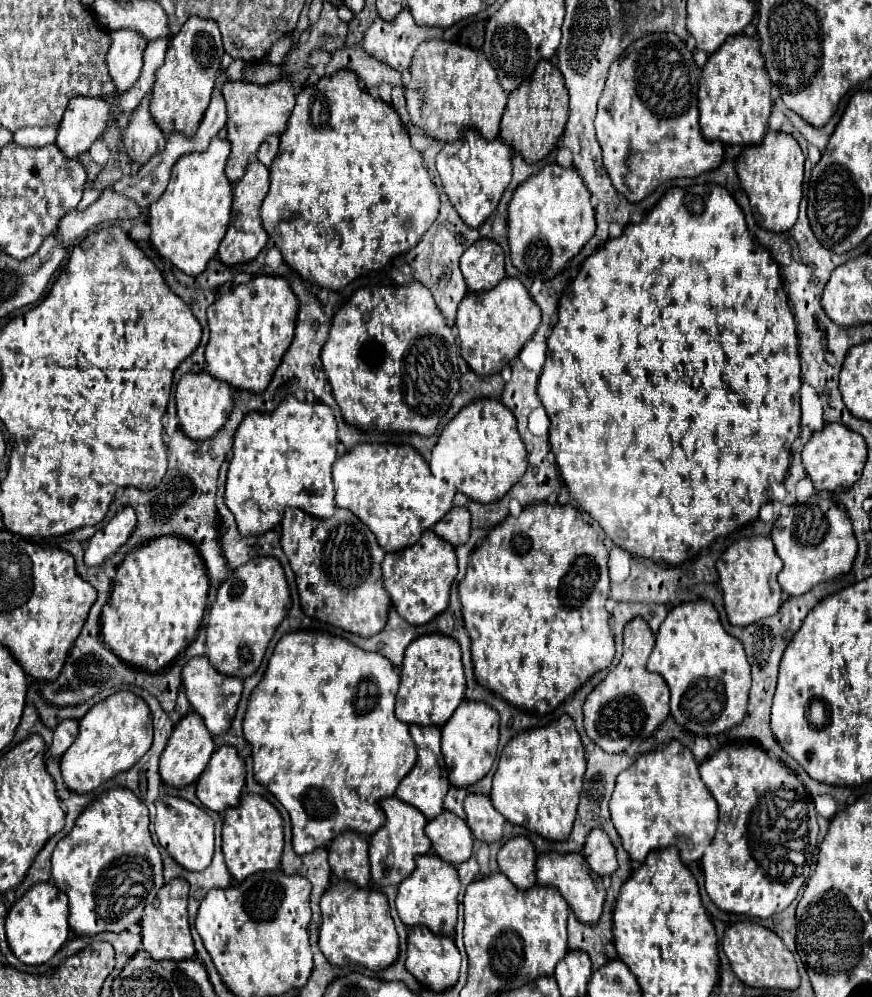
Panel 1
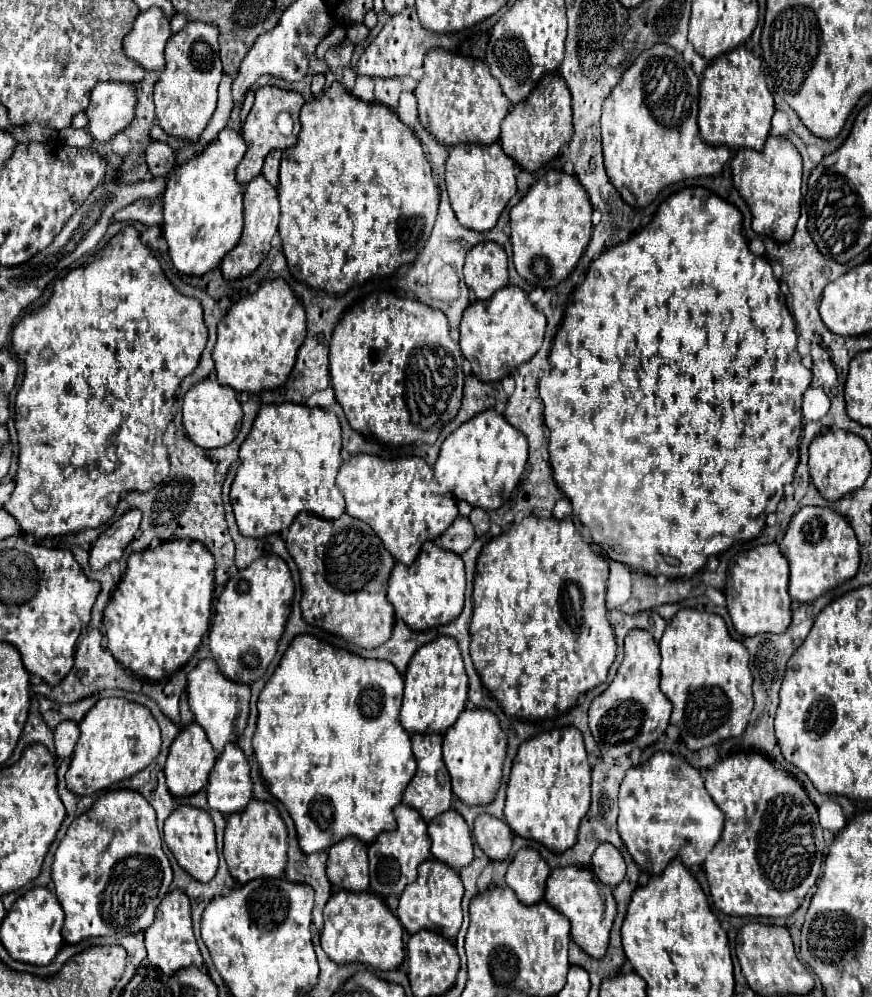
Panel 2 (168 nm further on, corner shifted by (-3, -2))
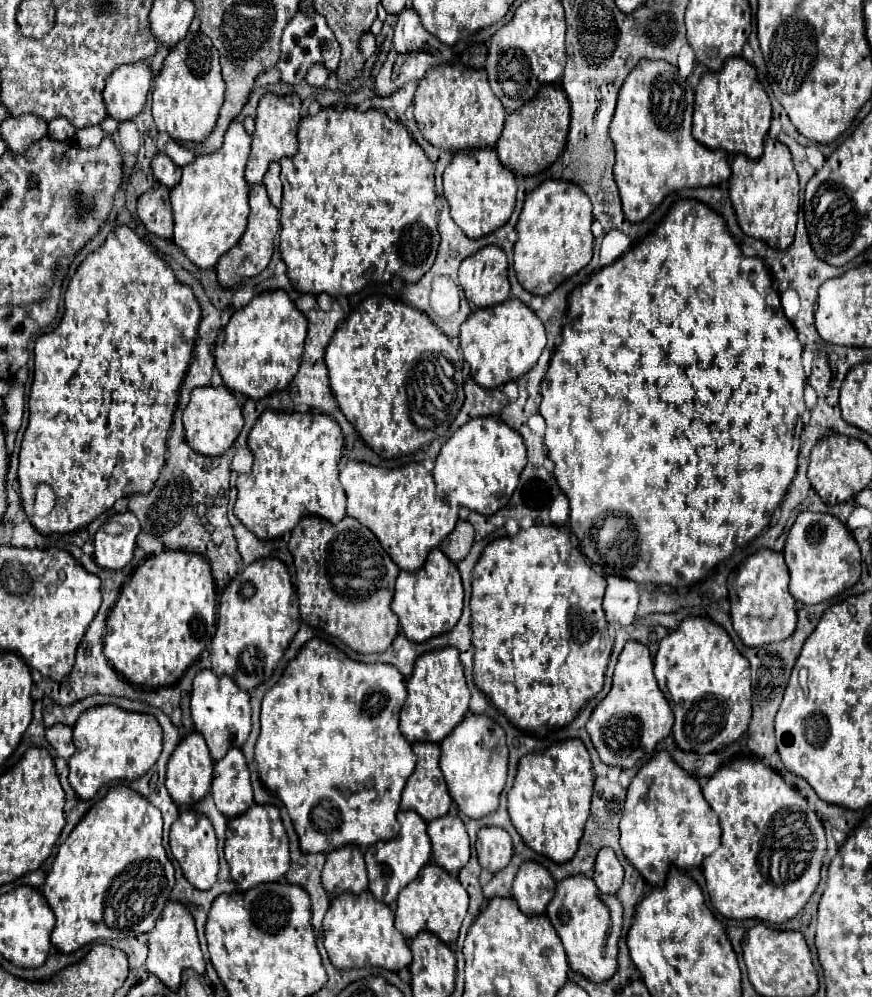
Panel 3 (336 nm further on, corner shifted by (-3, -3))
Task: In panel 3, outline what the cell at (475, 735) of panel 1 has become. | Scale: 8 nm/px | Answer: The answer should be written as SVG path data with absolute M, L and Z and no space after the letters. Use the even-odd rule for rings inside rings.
M466 714L450 736L440 742L440 770L458 810L470 818L482 818L498 808L500 792L506 784L508 746L504 730L484 714Z

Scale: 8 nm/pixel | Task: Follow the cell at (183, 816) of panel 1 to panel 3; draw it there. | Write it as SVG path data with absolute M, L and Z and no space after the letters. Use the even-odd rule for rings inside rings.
M194 810L180 812L178 820L170 828L170 850L174 858L178 860L184 876L188 882L198 890L210 890L216 882L218 874L218 852L216 852L216 834L212 828L212 822L202 814Z

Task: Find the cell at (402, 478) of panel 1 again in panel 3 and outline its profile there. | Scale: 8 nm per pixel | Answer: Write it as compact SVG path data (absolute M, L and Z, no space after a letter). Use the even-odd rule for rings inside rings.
M346 462L340 470L340 482L348 496L346 512L370 528L382 548L406 572L422 568L428 552L436 548L456 526L458 506L440 498L434 488L432 472L412 462L402 468L382 468L368 462Z

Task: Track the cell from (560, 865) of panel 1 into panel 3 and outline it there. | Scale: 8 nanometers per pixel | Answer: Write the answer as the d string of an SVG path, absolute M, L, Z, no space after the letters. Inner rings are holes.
M584 874L568 876L556 884L554 898L546 908L546 916L554 924L568 956L568 964L590 980L608 980L616 968L616 946L608 946L608 930L610 930L610 912L608 906L600 900L598 894L590 894L590 878Z

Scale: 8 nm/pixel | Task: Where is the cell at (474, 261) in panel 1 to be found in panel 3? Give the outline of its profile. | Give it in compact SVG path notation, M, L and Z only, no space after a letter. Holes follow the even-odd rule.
M498 246L482 248L462 262L458 280L472 306L488 308L500 304L510 296L506 254Z

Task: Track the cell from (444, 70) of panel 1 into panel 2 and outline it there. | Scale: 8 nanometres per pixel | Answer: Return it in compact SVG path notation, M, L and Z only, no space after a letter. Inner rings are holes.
M444 49L426 53L424 77L414 89L418 99L420 123L440 143L452 147L456 143L496 143L500 137L500 123L510 111L510 103L498 87L498 81L490 75L484 61L474 57L462 57Z

